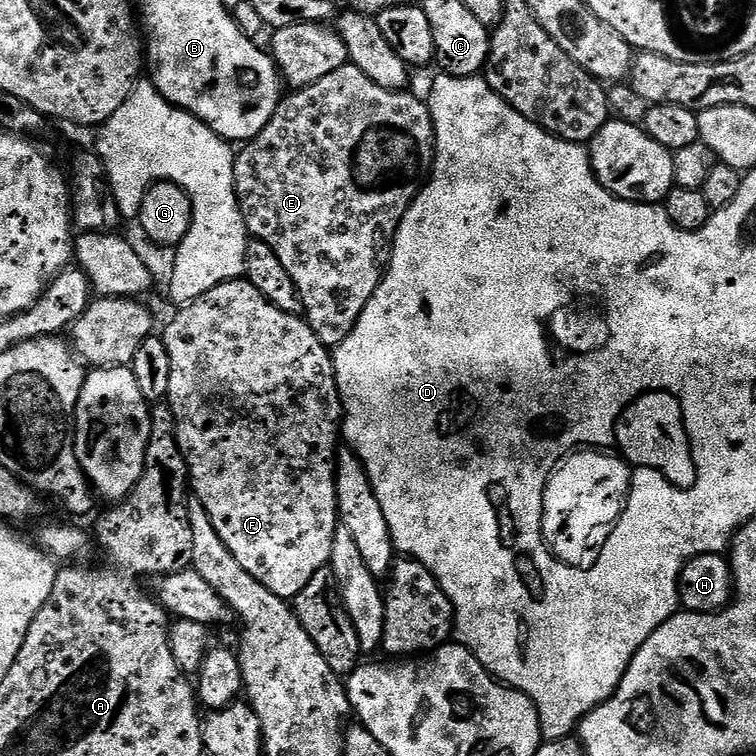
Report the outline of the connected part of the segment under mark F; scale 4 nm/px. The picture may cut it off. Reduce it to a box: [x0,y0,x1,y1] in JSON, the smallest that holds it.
[162,278,344,601]

